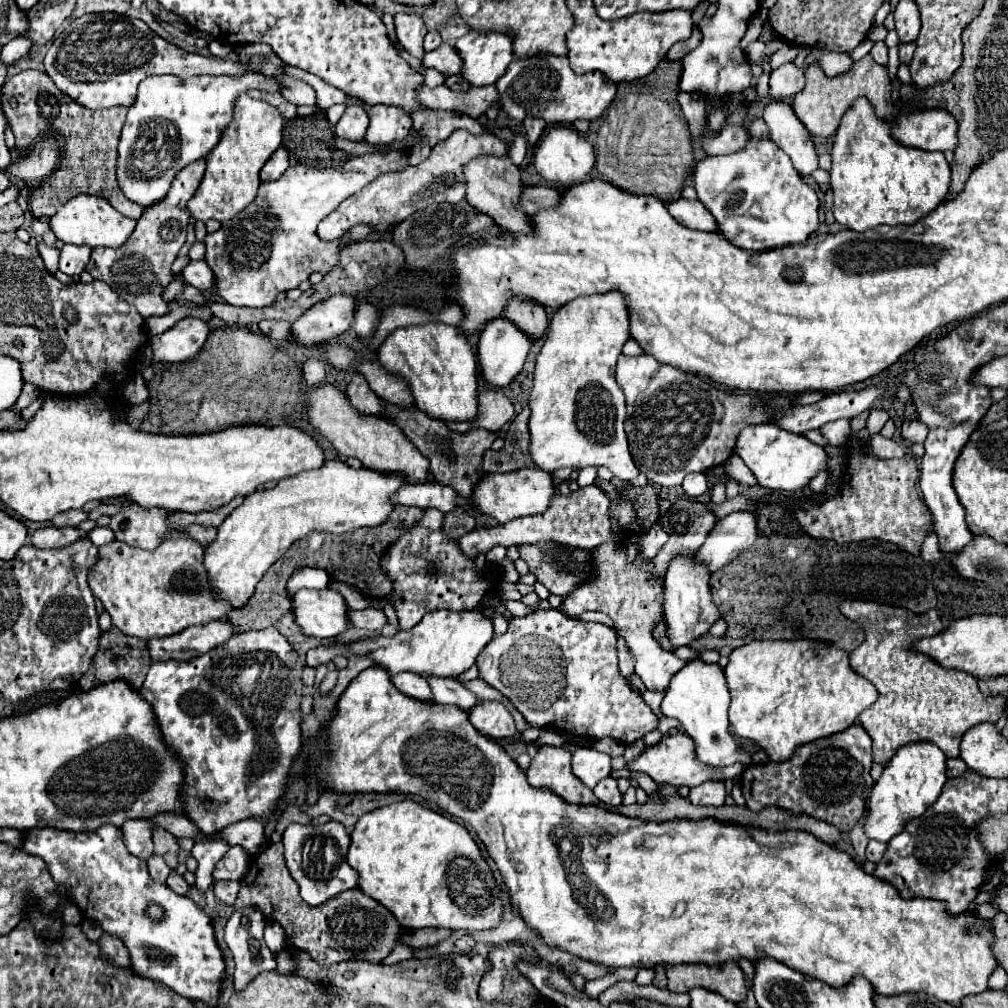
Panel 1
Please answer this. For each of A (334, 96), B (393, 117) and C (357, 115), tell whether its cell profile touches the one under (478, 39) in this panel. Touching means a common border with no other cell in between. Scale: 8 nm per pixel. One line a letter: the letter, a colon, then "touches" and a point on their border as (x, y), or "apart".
A: apart
B: apart
C: apart

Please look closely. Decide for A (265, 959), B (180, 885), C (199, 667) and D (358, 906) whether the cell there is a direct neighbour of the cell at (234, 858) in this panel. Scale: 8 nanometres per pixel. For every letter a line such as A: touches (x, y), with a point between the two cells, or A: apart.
A: apart
B: apart
C: touches (217, 863)
D: touches (247, 870)

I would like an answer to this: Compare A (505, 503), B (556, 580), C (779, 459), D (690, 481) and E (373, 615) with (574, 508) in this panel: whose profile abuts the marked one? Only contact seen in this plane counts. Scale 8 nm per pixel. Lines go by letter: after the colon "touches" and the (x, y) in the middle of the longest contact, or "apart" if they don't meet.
A: touches (531, 515)
B: touches (555, 545)
C: apart
D: apart
E: apart

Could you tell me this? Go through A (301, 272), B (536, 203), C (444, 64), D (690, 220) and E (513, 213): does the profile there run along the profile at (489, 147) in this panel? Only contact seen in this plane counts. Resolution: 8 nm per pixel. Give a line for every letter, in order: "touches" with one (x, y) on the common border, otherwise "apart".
A: touches (345, 199)
B: apart
C: apart
D: apart
E: touches (474, 159)

